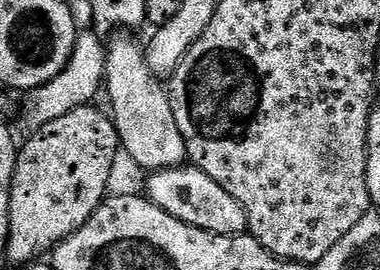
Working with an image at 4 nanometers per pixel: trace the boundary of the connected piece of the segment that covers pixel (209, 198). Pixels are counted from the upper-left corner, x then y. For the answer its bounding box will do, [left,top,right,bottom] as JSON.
[148,168,249,236]

